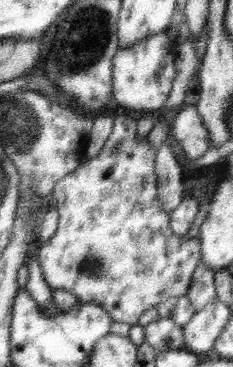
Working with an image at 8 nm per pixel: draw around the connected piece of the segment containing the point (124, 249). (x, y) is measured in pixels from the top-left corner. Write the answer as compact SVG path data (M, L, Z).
M113 111L114 124L112 132L108 135L107 141L101 148L101 151L91 159L82 162L75 171L68 173L62 177L53 188L52 197L55 201L57 213L59 213L59 221L57 230L48 242L40 244L38 248L39 265L42 267L43 277L50 285L51 289L65 289L69 293L77 295L77 300L82 303L91 303L99 305L105 309L105 312L115 322L129 323L131 326L138 324L138 320L143 312L151 308L157 308L161 303L171 300L171 298L182 297L189 292L192 284L192 275L196 265L201 258L201 242L199 236L191 239L185 239L182 236L175 235L170 228L170 213L168 214L162 206L158 196L157 174L155 173L156 149L151 147L149 140L138 140L137 124L132 115Z

